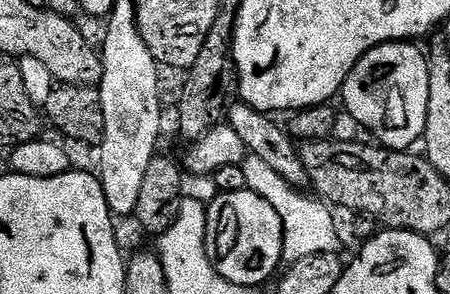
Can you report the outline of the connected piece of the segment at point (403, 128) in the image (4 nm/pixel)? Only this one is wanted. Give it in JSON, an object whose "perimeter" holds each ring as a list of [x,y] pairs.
{"perimeter":[[[414,41],[386,42],[373,48],[355,65],[353,72],[345,80],[341,91],[341,99],[347,105],[347,110],[356,118],[358,125],[375,137],[380,147],[389,150],[410,151],[411,146],[422,139],[429,112],[429,68],[427,54],[419,51]]]}

